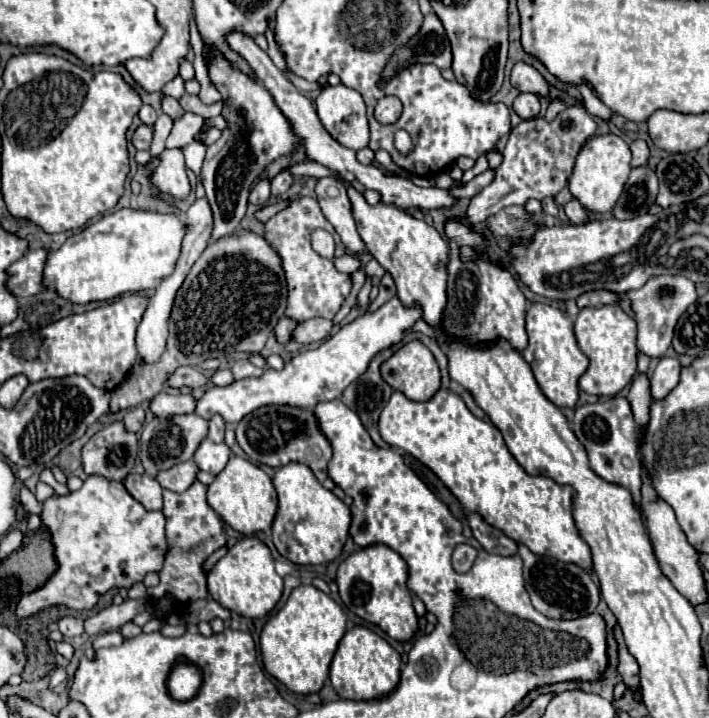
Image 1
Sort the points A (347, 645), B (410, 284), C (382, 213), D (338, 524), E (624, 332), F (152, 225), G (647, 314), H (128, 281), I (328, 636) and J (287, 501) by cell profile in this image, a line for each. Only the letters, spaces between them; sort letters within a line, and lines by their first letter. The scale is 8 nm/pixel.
A
B C
D J
E
F H
G
I

